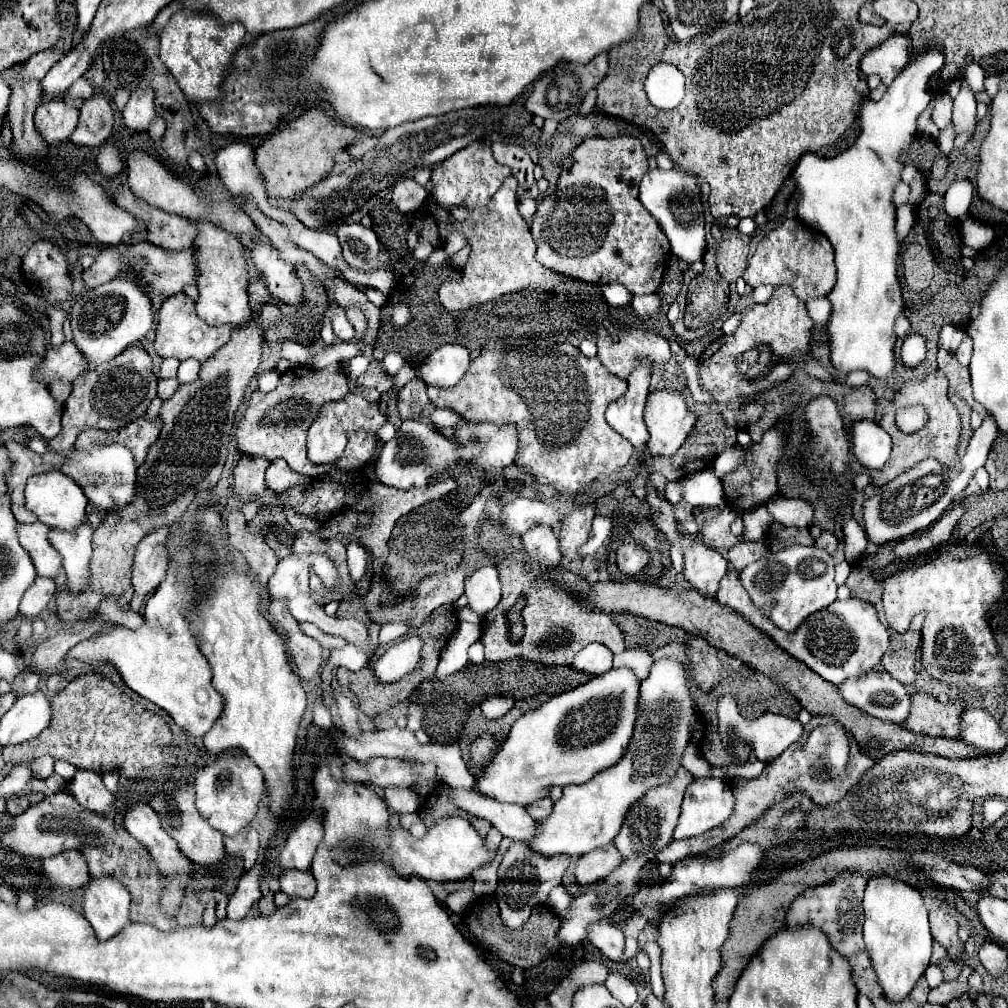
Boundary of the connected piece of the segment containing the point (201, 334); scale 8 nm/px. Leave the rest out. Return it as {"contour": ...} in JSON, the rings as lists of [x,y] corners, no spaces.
{"contour":[[[176,293],[172,297],[168,297],[160,311],[158,311],[158,325],[156,325],[156,339],[154,339],[154,349],[160,357],[176,357],[178,361],[184,359],[198,359],[200,363],[210,359],[228,339],[230,339],[232,329],[228,329],[228,325],[220,325],[220,327],[212,327],[206,321],[202,321],[196,315],[196,309],[192,305],[192,299],[184,293]]]}

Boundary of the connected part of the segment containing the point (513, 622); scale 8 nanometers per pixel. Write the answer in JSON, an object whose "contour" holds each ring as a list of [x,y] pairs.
{"contour":[[[524,595],[516,601],[516,605],[508,611],[508,623],[510,623],[510,629],[516,629],[516,643],[520,643],[522,639],[522,633],[524,633],[524,625],[522,625],[522,617],[520,617],[520,611],[524,609]]]}

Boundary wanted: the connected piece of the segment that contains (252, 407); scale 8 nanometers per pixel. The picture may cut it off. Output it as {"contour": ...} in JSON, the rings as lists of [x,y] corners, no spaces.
{"contour":[[[330,365],[322,371],[314,371],[308,367],[294,367],[282,375],[278,387],[272,393],[260,393],[260,391],[252,393],[246,415],[238,423],[234,435],[238,449],[244,455],[266,457],[268,461],[284,459],[290,465],[290,469],[300,475],[310,475],[314,479],[324,477],[332,471],[332,467],[310,463],[310,459],[306,457],[306,433],[326,403],[340,401],[346,395],[348,395],[348,383],[336,365]]]}

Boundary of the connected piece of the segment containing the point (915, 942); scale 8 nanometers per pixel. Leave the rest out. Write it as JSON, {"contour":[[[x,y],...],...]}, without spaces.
{"contour":[[[878,875],[870,877],[864,891],[864,941],[870,953],[870,961],[884,989],[886,999],[902,1001],[916,981],[924,975],[932,955],[932,935],[928,927],[928,911],[924,899],[916,887],[900,877]]]}

